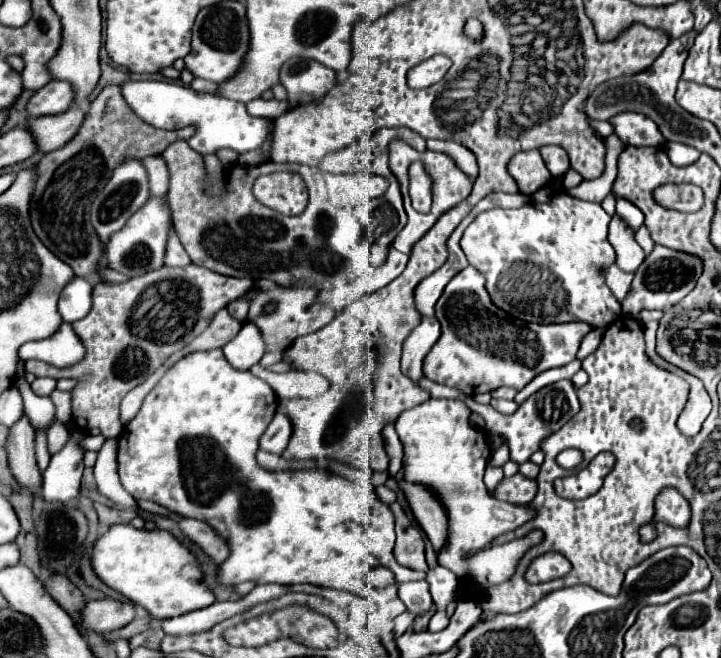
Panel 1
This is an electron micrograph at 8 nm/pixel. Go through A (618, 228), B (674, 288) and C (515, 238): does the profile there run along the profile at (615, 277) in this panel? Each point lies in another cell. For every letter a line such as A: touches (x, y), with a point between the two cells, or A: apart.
A: touches (622, 270)
B: touches (630, 287)
C: touches (609, 287)

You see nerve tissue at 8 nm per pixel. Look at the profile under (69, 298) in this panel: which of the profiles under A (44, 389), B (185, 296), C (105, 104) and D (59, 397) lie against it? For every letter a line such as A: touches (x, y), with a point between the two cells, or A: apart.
A: apart
B: touches (91, 305)
C: touches (82, 278)
D: apart

